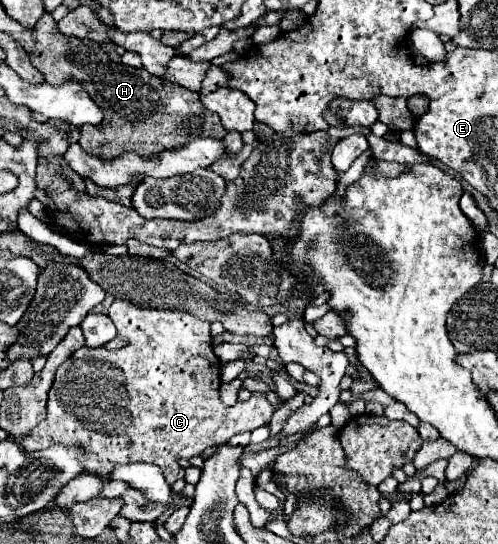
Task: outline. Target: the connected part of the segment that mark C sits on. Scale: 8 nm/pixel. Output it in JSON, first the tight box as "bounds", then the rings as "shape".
{"bounds":[21,299,273,485],"shape":[[[115,299],[109,307],[109,317],[117,327],[117,335],[131,339],[131,343],[121,350],[111,351],[103,347],[83,347],[59,365],[49,391],[47,419],[21,441],[27,453],[43,451],[51,445],[83,447],[87,455],[83,469],[103,481],[109,479],[115,465],[145,461],[161,467],[165,481],[173,485],[185,475],[185,469],[179,467],[179,459],[201,455],[207,447],[223,443],[237,433],[253,431],[271,421],[273,405],[265,399],[265,393],[253,393],[249,403],[237,403],[233,407],[225,407],[221,403],[219,359],[213,353],[209,321],[201,321],[199,317],[175,309],[137,307],[127,299]]]}

